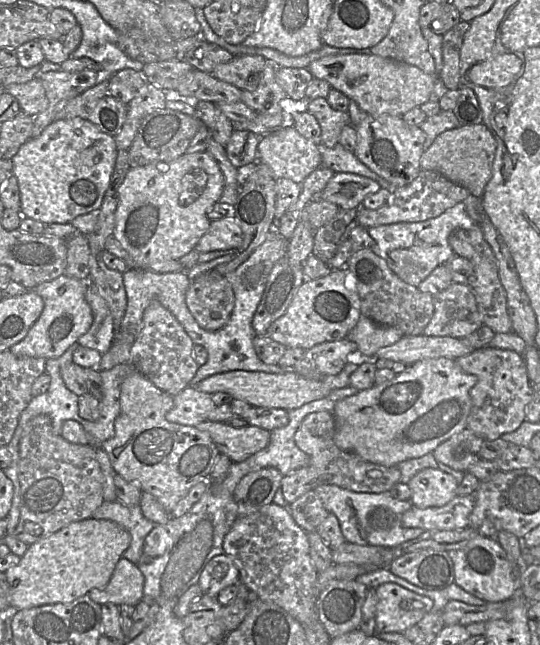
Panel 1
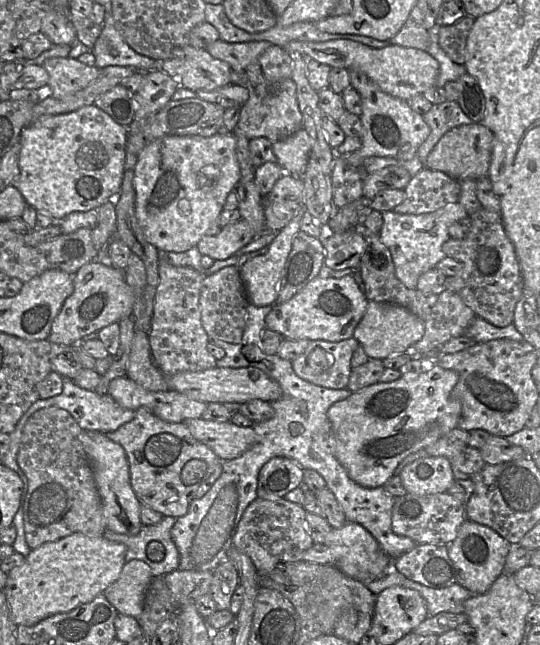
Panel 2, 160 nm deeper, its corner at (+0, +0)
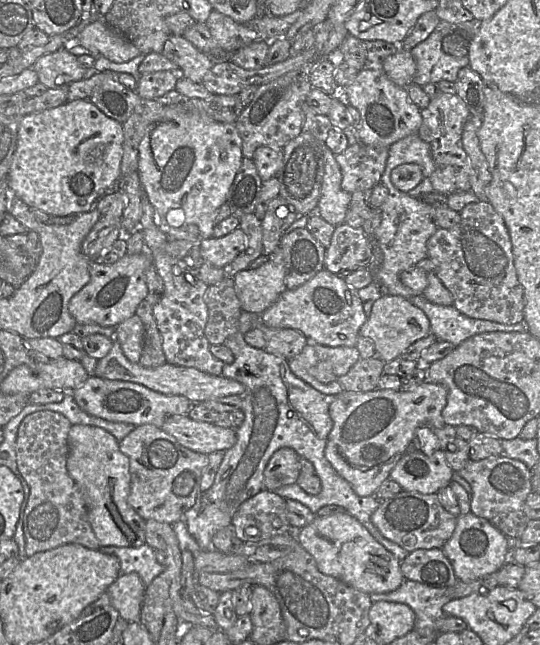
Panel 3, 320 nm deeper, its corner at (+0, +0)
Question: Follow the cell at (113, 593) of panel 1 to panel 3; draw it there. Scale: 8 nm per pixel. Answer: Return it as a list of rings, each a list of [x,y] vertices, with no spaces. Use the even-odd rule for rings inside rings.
[[[135,573],[120,575],[107,589],[111,602],[120,618],[128,623],[138,621],[146,586]]]

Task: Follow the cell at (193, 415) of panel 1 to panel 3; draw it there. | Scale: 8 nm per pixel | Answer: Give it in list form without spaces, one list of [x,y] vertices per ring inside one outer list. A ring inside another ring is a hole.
[[[89,376],[72,394],[78,406],[88,414],[134,426],[153,424],[161,428],[169,416],[188,415],[194,405],[194,402],[185,396],[165,395],[138,383],[108,380],[97,376]]]

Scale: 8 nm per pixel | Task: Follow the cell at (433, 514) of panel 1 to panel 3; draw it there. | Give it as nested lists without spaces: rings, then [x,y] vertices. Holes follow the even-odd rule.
[[[402,490],[380,501],[371,521],[383,537],[411,553],[418,549],[442,548],[455,530],[457,517],[443,508],[437,493],[421,494]]]

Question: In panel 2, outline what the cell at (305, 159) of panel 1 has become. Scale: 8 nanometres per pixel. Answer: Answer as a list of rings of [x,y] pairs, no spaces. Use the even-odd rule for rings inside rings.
[[[304,129],[293,135],[272,143],[272,150],[277,158],[277,163],[286,174],[301,177],[307,166],[311,150],[311,139]]]

